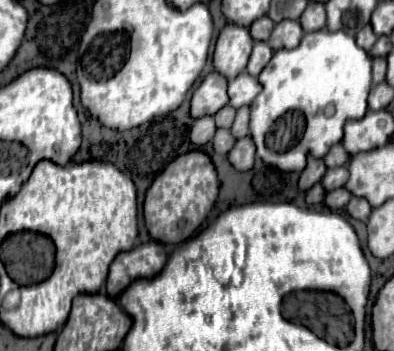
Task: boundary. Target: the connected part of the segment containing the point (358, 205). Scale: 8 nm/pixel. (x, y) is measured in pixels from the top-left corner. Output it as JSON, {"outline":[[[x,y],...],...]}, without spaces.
{"outline":[[[352,196],[350,202],[348,202],[348,206],[346,206],[346,210],[348,210],[348,214],[350,214],[352,218],[366,222],[368,216],[370,216],[370,210],[372,210],[372,208],[370,208],[368,200],[358,198],[358,196]]]}

